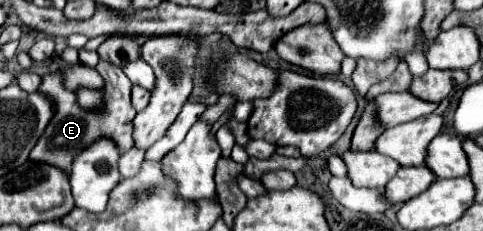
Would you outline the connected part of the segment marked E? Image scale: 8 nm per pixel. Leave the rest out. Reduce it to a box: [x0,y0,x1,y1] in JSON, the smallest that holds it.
[30,62,136,176]

